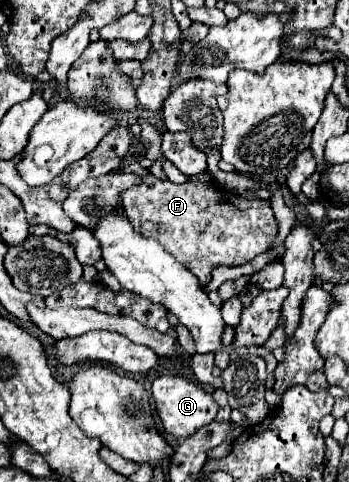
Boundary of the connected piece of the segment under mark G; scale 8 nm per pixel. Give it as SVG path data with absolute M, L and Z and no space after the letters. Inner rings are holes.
M159 376L155 382L153 382L153 400L155 400L155 408L157 408L157 414L163 422L163 428L165 432L177 436L177 438L187 438L191 434L195 434L199 428L207 426L215 416L217 416L217 402L211 398L209 392L203 390L203 386L183 378L183 376Z

